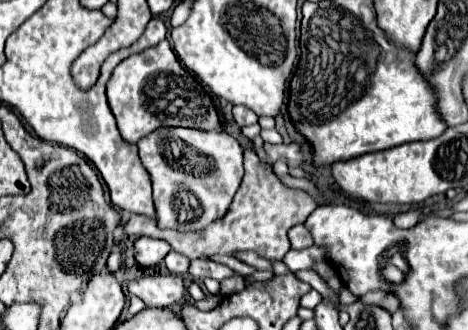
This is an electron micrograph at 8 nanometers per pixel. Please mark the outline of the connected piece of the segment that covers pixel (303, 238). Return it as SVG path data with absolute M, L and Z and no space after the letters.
M294 226L294 228L290 228L288 238L290 238L290 246L292 246L294 250L310 248L310 246L314 244L314 242L310 240L310 232L306 232L304 226Z

